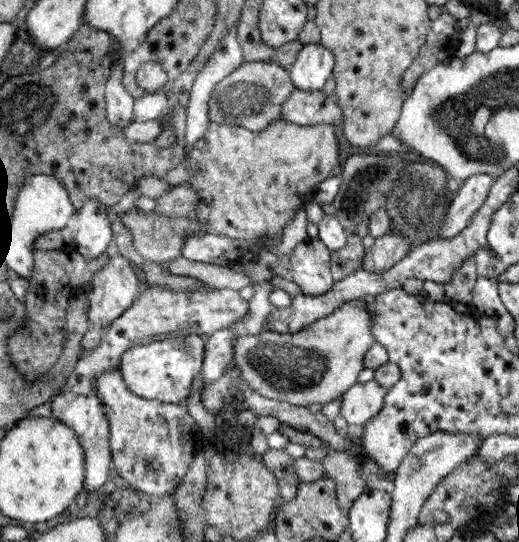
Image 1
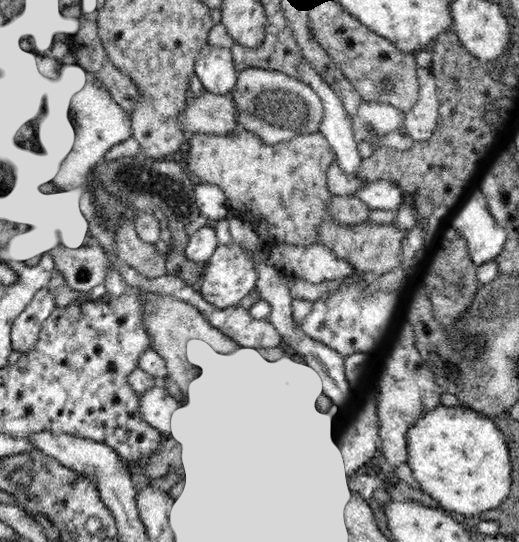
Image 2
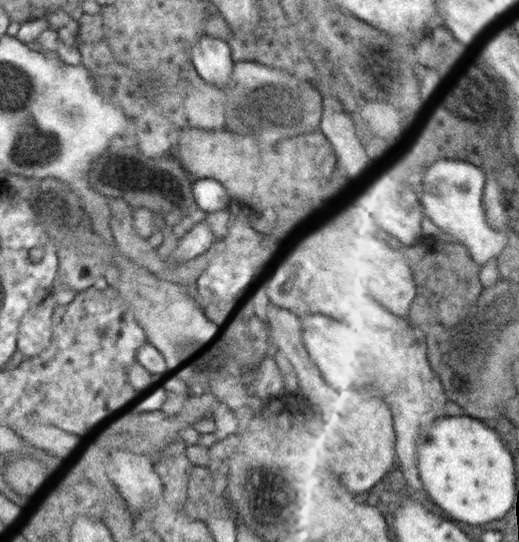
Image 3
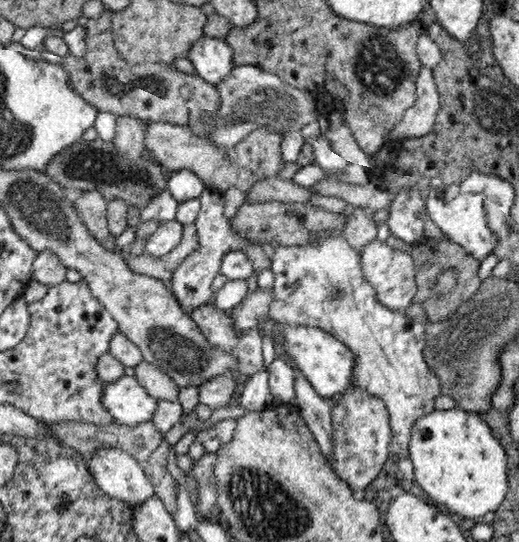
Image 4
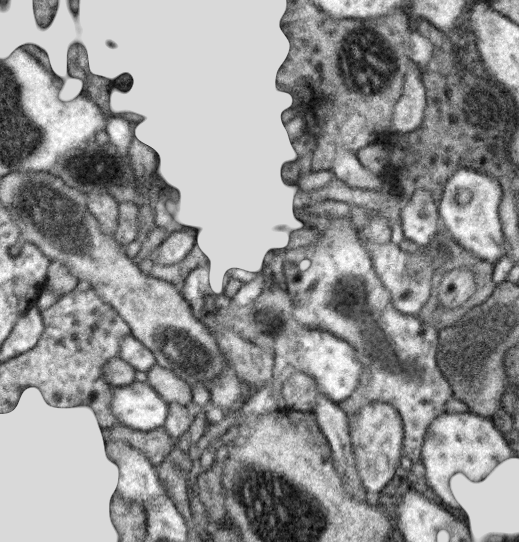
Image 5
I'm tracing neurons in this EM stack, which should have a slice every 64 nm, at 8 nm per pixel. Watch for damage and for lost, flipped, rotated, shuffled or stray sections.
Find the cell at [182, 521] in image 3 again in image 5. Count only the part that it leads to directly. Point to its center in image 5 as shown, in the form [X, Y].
[165, 530]

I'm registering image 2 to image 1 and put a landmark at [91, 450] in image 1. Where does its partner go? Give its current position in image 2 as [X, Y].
[403, 437]

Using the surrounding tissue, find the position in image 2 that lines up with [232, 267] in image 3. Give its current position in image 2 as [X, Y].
[236, 272]

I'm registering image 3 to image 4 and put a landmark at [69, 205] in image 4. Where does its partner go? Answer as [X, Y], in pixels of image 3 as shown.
[93, 211]

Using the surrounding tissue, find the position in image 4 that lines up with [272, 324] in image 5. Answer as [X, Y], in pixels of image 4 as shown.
[259, 319]

